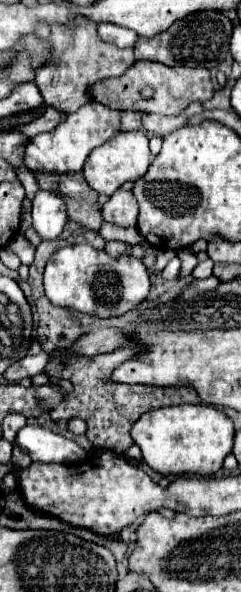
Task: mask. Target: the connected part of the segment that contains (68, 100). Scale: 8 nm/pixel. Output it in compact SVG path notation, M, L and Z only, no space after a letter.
M87 19L77 21L77 27L65 27L65 25L53 25L51 37L49 37L51 55L45 61L41 69L37 69L35 83L45 97L45 103L51 107L57 107L63 113L75 113L81 105L85 105L89 97L89 87L107 77L119 77L123 75L135 61L133 47L113 47L97 37L97 25L91 25Z

